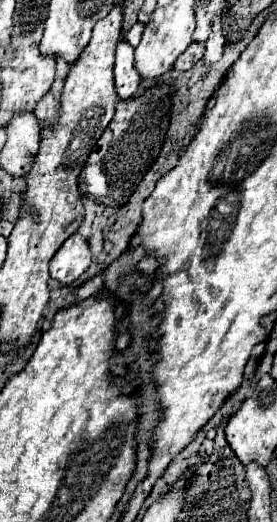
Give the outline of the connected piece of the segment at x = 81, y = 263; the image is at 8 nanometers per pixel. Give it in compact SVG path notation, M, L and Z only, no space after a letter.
M72 234L50 260L50 278L60 286L70 286L86 272L90 262L92 252L88 242L80 234Z

